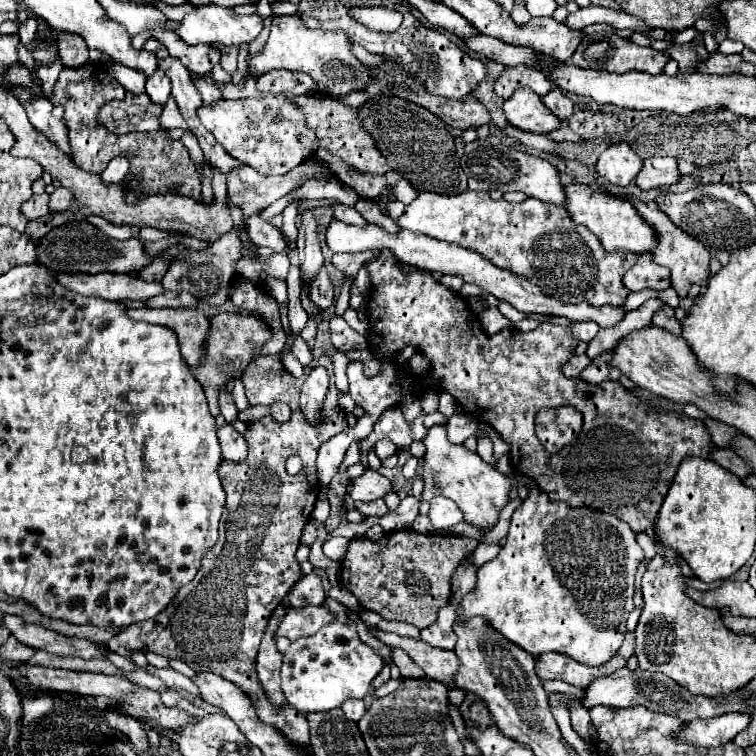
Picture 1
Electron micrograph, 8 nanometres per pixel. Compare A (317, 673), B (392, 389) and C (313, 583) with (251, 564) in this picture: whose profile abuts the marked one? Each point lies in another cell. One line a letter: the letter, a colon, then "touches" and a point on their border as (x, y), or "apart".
A: touches (295, 708)
B: touches (316, 458)
C: touches (294, 584)

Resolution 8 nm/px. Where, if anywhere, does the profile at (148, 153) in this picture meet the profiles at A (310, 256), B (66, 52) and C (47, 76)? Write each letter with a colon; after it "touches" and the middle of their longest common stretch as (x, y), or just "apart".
A: apart
B: touches (78, 66)
C: touches (55, 82)

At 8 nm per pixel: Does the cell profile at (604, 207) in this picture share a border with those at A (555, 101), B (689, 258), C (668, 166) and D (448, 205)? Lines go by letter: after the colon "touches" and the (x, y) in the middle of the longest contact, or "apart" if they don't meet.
A: apart
B: touches (643, 220)
C: apart
D: touches (595, 236)

